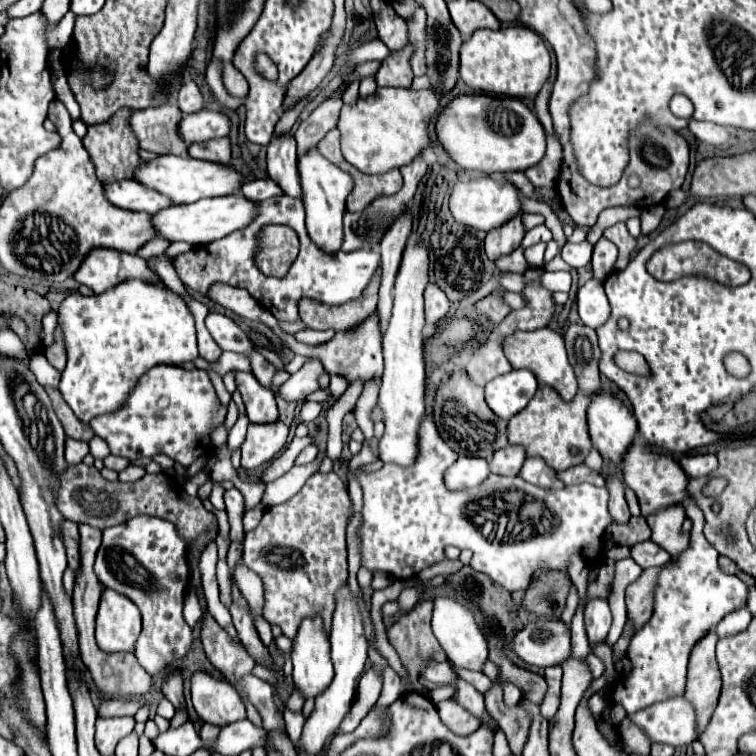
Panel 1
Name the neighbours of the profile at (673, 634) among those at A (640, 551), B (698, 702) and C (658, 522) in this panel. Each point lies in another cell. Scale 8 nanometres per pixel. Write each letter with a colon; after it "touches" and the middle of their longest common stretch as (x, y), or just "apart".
A: touches (665, 562)
B: touches (689, 658)
C: touches (683, 548)

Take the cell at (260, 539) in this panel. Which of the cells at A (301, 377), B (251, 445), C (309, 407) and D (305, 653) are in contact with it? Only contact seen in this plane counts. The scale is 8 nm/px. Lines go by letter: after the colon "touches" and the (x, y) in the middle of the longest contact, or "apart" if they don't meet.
A: apart
B: apart
C: apart
D: touches (314, 616)

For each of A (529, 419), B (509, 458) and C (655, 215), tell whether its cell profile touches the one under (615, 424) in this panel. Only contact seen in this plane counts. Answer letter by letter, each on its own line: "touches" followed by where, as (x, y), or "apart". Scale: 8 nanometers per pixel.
A: touches (587, 424)
B: apart
C: apart

